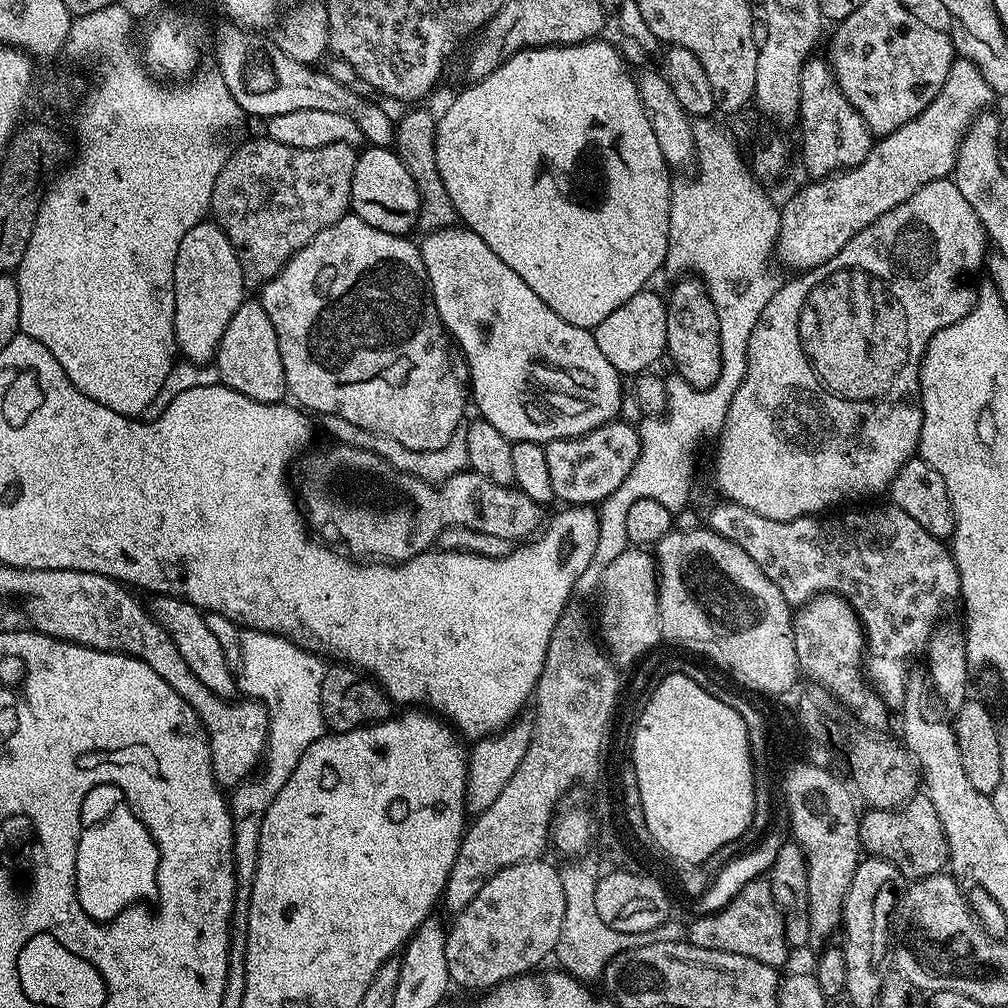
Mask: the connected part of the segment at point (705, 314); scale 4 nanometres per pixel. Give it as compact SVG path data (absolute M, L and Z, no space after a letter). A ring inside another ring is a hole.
M680 278L672 288L672 293L667 293L666 303L666 349L667 355L672 355L676 363L675 375L681 376L691 388L709 388L714 382L718 382L718 374L722 370L722 346L720 345L720 323L718 314L714 310L714 302L708 293L708 287L699 278Z

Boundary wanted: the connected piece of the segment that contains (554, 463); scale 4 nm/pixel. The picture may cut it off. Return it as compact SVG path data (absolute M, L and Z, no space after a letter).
M610 420L581 436L550 440L544 445L557 501L565 500L568 506L596 506L626 482L626 474L640 456L640 433L622 420Z

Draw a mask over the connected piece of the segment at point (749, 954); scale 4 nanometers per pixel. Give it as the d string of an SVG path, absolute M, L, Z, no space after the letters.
M767 879L752 880L725 908L696 918L692 925L687 925L686 939L694 946L702 946L702 950L746 954L746 958L758 958L758 962L766 962L766 966L777 970L783 969L788 960L790 945L784 937L784 913L780 911Z

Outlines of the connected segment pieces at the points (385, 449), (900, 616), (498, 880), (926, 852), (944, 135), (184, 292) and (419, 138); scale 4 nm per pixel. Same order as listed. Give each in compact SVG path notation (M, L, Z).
M323 414L319 417L318 424L332 436L337 443L354 446L355 449L370 450L371 453L378 454L386 462L390 462L395 469L402 470L404 473L412 474L415 477L422 478L428 483L439 484L448 480L456 473L467 471L469 469L469 455L467 453L466 430L467 425L461 424L455 428L455 434L450 438L446 446L441 450L412 450L404 446L402 442L397 442L389 435L380 435L376 431L366 430L362 426L356 426L352 422L346 422L346 418L338 418L338 414Z
M727 502L719 503L713 506L712 513L709 514L708 520L706 520L707 527L718 534L722 534L722 538L730 538L735 544L742 546L742 550L746 550L746 554L750 554L750 558L754 558L754 562L758 562L762 574L766 574L766 578L770 578L770 582L774 582L774 586L778 586L778 590L782 590L782 598L786 598L789 606L803 606L811 602L816 596L826 592L834 592L837 596L842 596L847 600L848 605L856 611L856 617L860 619L860 625L864 628L866 651L862 668L866 673L866 679L875 688L876 693L881 696L889 709L899 709L903 705L904 695L908 689L910 679L908 667L911 666L912 659L919 652L921 655L925 651L933 632L937 631L939 624L936 623L951 610L952 603L957 603L960 600L960 575L958 574L956 559L952 556L949 545L941 537L922 530L922 526L918 526L918 522L914 522L914 518L910 518L910 514L906 514L906 510L902 510L897 504L891 502L885 502L881 508L864 508L861 512L844 512L841 516L813 514L802 518L794 518L793 520L762 518L762 514L754 514L750 510L746 510L746 506L738 506Z
M547 859L527 860L504 868L490 878L474 894L474 902L455 917L447 929L446 966L448 979L460 988L495 988L503 980L512 980L526 972L539 969L544 959L551 957L562 929L565 917L566 896L563 893L563 878L559 867L547 864Z
M917 794L898 808L868 808L860 817L860 846L869 857L891 862L908 882L939 876L949 867L946 834L927 794Z
M963 58L953 60L950 74L946 74L946 82L934 98L934 102L930 102L930 106L926 106L922 114L910 118L906 126L898 126L898 130L894 130L889 136L879 137L873 143L866 162L848 168L844 172L835 172L833 176L813 179L808 182L812 184L798 189L785 204L782 204L775 259L779 263L781 260L788 268L796 268L795 270L822 266L822 262L830 262L830 258L834 258L834 254L838 254L838 250L842 250L842 246L846 246L846 242L850 242L854 234L870 226L870 222L882 218L882 214L894 210L894 206L906 202L906 198L910 198L914 190L918 190L926 182L951 177L956 170L960 139L981 112L993 107L992 99L997 99L997 96L990 82L982 78L982 70L978 70L974 62Z
M205 218L198 226L190 226L178 246L178 258L174 258L174 330L179 355L185 361L200 365L215 361L222 334L226 334L234 310L246 298L244 291L246 285L238 254L220 225Z
M416 106L413 112L405 114L394 128L394 151L406 162L406 170L414 178L420 191L420 218L419 227L428 232L439 228L451 228L457 223L458 217L454 206L450 202L450 194L446 194L446 186L442 186L442 174L438 174L436 161L436 125L435 115L431 116L426 109Z

